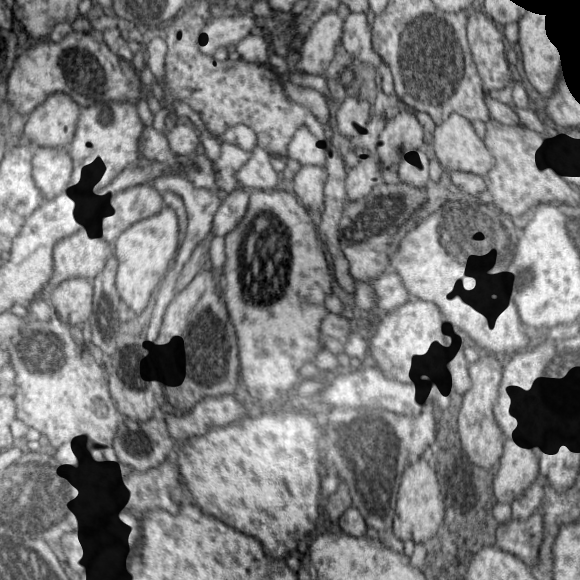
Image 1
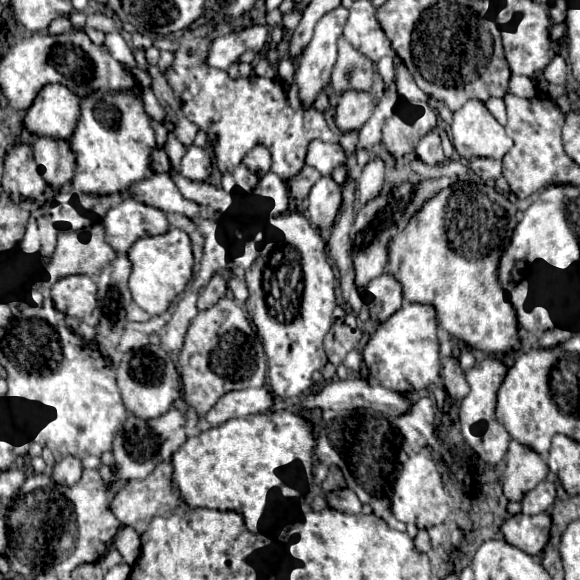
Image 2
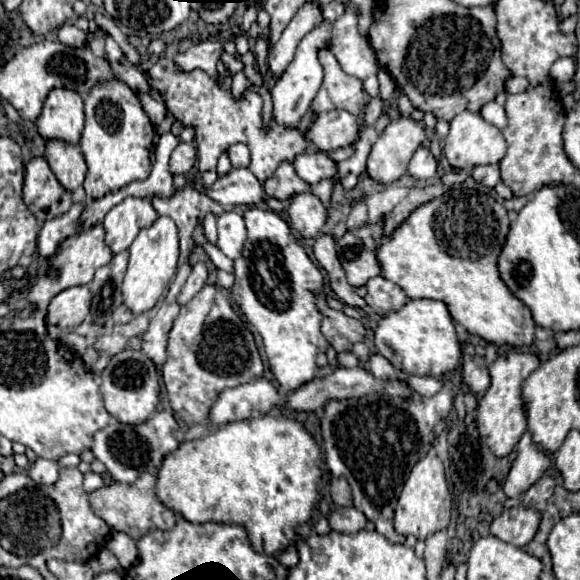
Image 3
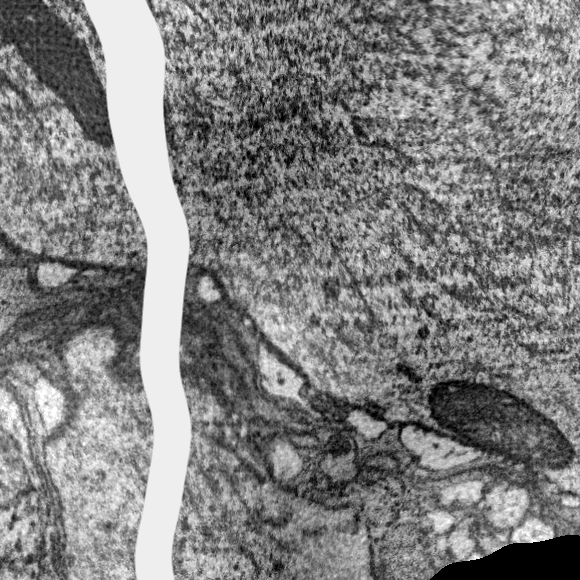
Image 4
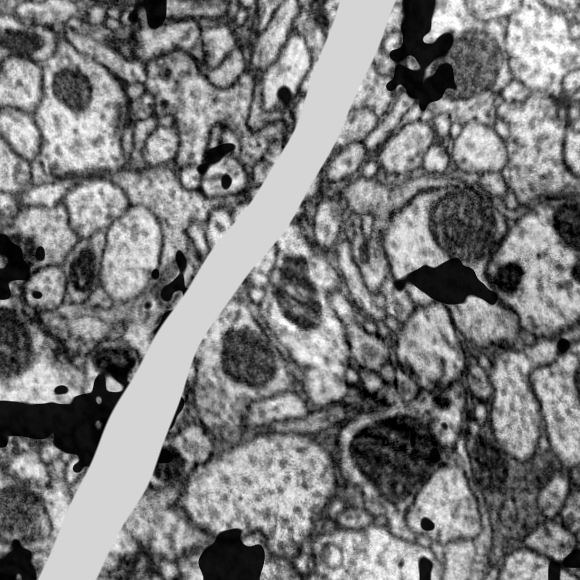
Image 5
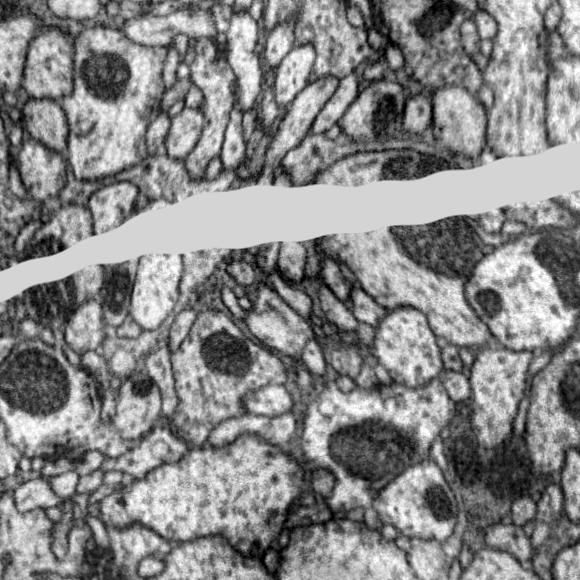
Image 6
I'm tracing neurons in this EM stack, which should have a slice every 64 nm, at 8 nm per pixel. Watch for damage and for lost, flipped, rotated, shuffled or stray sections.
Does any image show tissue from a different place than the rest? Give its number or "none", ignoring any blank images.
4

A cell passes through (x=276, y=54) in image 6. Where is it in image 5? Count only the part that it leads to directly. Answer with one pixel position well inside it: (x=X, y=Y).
(x=266, y=48)

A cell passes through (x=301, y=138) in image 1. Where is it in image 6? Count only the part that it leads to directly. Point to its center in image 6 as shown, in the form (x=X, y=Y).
(x=338, y=105)

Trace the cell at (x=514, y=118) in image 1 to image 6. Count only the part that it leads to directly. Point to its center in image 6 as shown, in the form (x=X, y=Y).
(x=488, y=28)

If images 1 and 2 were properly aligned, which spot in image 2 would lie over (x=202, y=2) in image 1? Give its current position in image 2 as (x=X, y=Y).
(x=218, y=15)

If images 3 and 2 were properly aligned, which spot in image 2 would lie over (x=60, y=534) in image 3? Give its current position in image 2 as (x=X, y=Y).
(x=74, y=540)

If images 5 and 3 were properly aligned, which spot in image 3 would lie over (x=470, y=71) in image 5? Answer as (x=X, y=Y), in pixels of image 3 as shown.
(x=452, y=60)

